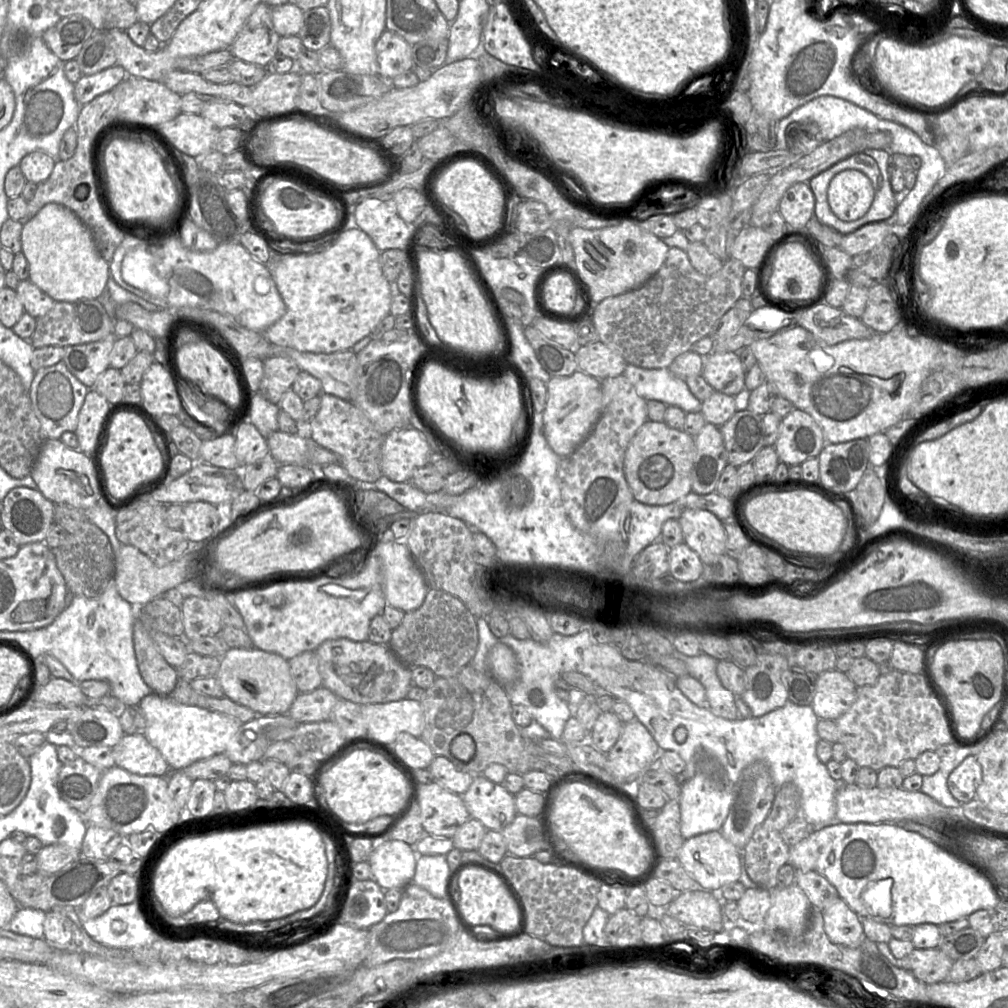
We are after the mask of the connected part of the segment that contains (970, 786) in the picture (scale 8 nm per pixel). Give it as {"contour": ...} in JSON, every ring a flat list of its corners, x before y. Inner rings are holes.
{"contour":[[970,755,949,775,947,786,951,795,958,802,968,803,975,798,981,779,981,766,976,756]]}

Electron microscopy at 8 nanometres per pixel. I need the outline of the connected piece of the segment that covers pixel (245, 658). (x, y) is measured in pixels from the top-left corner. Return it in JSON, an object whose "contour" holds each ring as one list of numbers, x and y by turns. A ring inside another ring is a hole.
{"contour":[[254,647,229,648,221,659,216,678,225,697,262,716,287,714,299,694,288,660]]}

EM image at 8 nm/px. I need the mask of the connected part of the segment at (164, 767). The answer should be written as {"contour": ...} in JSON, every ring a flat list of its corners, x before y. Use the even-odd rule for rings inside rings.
{"contour":[[125,734,113,747,115,765,132,774,167,777,170,767,145,735]]}

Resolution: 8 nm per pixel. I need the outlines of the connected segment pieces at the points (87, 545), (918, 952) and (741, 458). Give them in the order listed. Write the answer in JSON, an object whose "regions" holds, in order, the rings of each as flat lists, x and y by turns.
{"regions":[[[84,520,74,533,52,550,70,596,99,597,114,579,115,554,108,536,89,520]],[[939,948,914,949,909,955,898,959,898,967,911,972,925,984,943,982,953,965,953,960]],[[749,409,736,411,719,427,728,464,739,467,752,462,759,450,765,446,762,416]]]}

